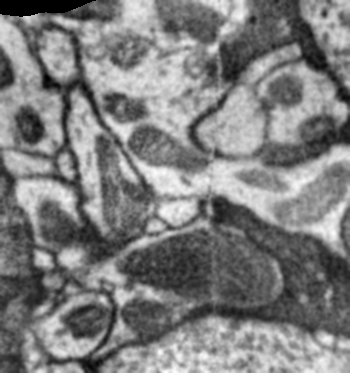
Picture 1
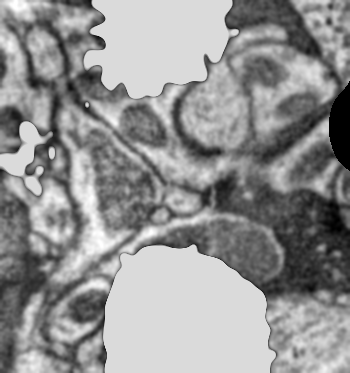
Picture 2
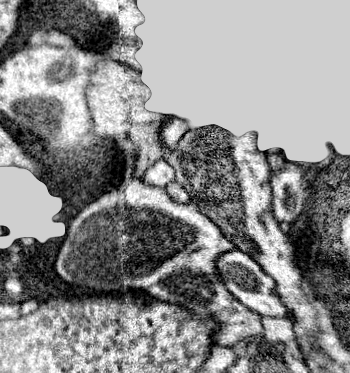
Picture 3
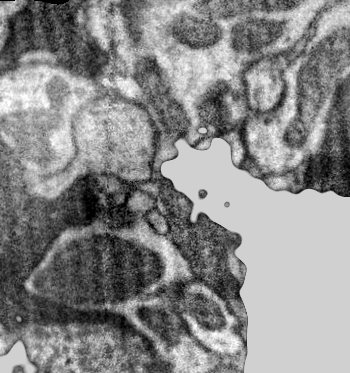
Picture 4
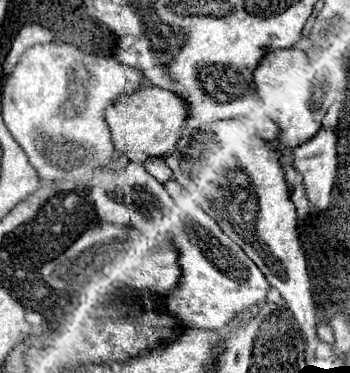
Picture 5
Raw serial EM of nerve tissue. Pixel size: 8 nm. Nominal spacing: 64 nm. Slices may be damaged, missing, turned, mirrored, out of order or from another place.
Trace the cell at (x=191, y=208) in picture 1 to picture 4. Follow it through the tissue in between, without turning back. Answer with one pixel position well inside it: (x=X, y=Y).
(x=139, y=203)

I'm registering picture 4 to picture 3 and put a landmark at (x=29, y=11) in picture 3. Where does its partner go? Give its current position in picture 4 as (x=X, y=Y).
(x=26, y=25)

